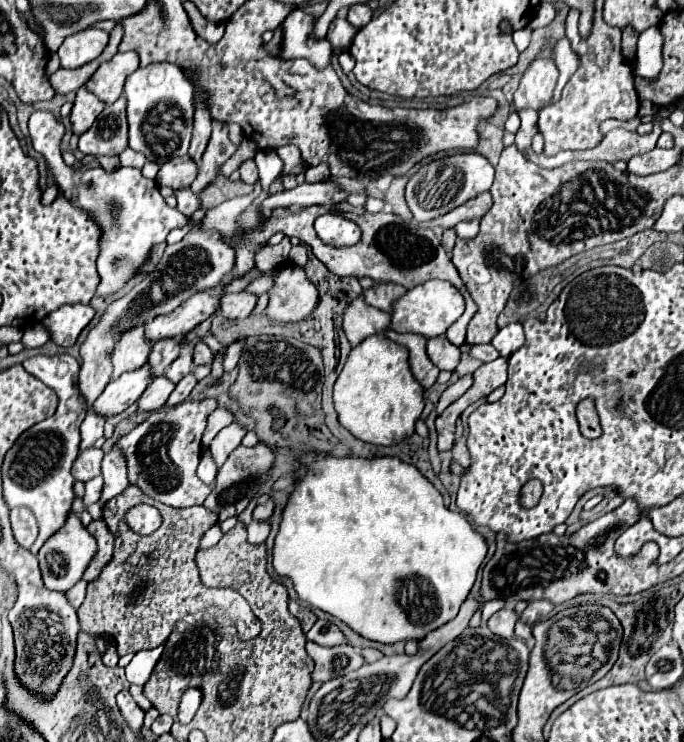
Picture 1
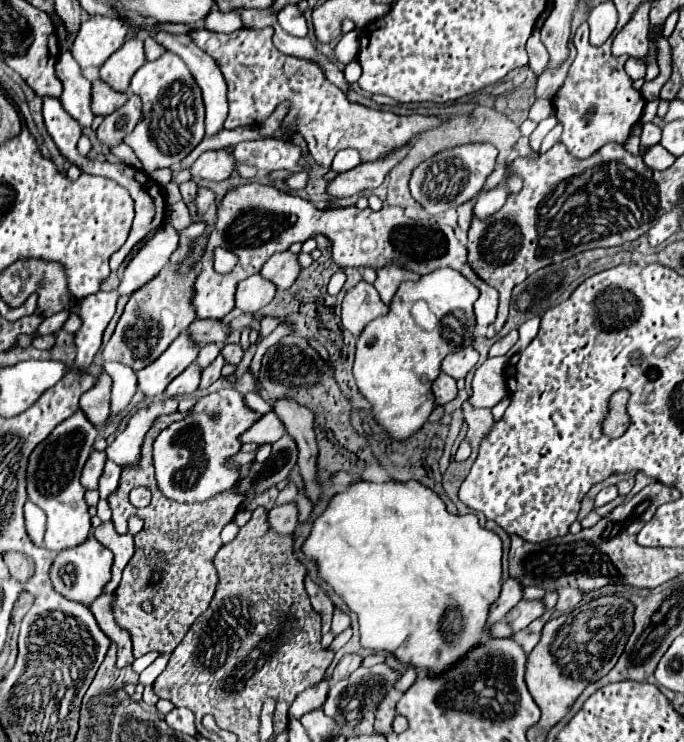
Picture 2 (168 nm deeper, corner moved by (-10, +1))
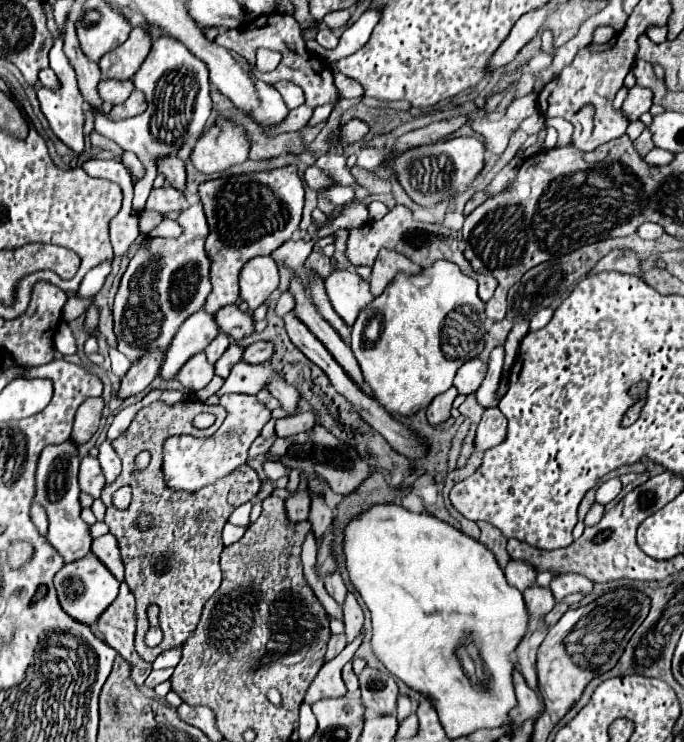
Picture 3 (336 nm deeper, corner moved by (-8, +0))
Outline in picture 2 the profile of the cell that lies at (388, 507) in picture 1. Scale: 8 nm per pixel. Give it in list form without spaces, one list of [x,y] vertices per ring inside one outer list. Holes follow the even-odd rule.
[[[356,482],[352,484],[348,490],[336,494],[328,506],[328,510],[314,522],[312,532],[308,536],[308,540],[302,546],[304,554],[314,558],[318,562],[318,570],[322,580],[326,580],[334,592],[338,592],[346,606],[356,612],[358,622],[360,622],[360,642],[364,648],[370,650],[384,650],[384,652],[392,652],[396,656],[398,662],[402,664],[410,664],[418,674],[424,672],[428,676],[436,676],[442,674],[444,670],[450,670],[454,664],[458,664],[464,654],[468,654],[468,650],[472,650],[472,646],[478,646],[482,636],[488,634],[490,626],[488,626],[488,612],[490,606],[496,602],[496,596],[500,596],[500,588],[502,588],[502,540],[482,528],[478,524],[476,516],[452,516],[448,514],[444,502],[426,486],[422,486],[420,482],[386,482],[386,484],[372,484],[372,482]],[[454,624],[462,624],[462,634],[460,638],[450,638],[448,634],[452,634],[452,626]]]

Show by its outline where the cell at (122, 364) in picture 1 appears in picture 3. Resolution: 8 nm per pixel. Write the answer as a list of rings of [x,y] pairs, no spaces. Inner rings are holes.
[[[196,203],[192,207],[188,207],[186,211],[180,213],[178,223],[184,227],[184,233],[178,239],[152,239],[152,243],[148,245],[148,249],[138,249],[138,253],[130,259],[128,269],[124,271],[120,285],[118,285],[118,293],[114,299],[114,307],[112,307],[112,315],[114,315],[114,333],[118,339],[116,349],[120,353],[124,353],[132,363],[142,359],[144,355],[152,353],[152,351],[166,351],[170,341],[174,339],[176,331],[180,329],[180,325],[198,309],[204,307],[206,295],[210,293],[210,259],[204,253],[204,241],[208,237],[208,223],[206,223],[206,215],[204,215],[204,205]]]

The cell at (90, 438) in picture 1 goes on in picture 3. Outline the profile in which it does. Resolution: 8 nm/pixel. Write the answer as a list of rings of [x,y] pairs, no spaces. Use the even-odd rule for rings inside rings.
[[[108,349],[108,353],[110,353],[110,359],[112,359],[112,367],[110,367],[110,371],[114,373],[114,375],[118,375],[118,379],[122,379],[126,373],[128,373],[128,369],[130,369],[130,359],[126,359],[120,351],[116,351],[116,349]]]

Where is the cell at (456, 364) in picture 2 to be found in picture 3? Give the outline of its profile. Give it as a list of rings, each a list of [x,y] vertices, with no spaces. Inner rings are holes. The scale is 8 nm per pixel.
[[[470,359],[456,371],[454,387],[458,389],[458,393],[470,395],[480,387],[484,373],[486,373],[486,363],[480,359]]]

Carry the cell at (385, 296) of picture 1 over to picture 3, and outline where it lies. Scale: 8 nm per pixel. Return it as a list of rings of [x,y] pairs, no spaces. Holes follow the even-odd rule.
[[[380,251],[374,267],[372,267],[372,279],[370,279],[370,285],[372,285],[372,295],[378,297],[382,295],[382,291],[386,289],[386,285],[398,275],[398,273],[404,273],[404,275],[418,275],[420,273],[420,267],[416,263],[410,263],[404,255],[398,255],[396,251]]]

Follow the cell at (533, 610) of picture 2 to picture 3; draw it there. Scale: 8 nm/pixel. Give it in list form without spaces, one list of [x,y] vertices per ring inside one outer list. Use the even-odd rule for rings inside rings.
[[[532,585],[526,589],[524,595],[524,601],[526,601],[526,609],[528,609],[528,615],[530,619],[534,617],[544,617],[546,613],[552,611],[554,607],[554,595],[550,589],[544,589],[544,587],[538,587],[538,585]]]

